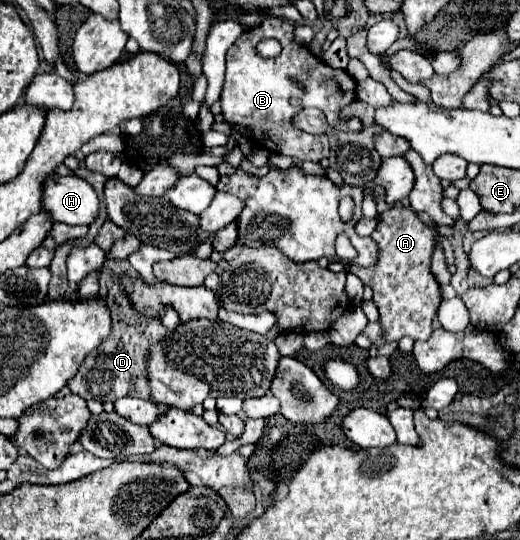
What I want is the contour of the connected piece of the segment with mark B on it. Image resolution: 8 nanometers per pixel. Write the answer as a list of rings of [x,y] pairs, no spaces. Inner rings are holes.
[[[266,18],[260,26],[252,28],[252,30],[244,30],[240,34],[240,38],[234,42],[234,46],[228,50],[226,54],[226,82],[224,82],[224,90],[220,94],[220,102],[222,102],[222,114],[226,116],[226,122],[232,126],[244,126],[250,130],[252,134],[252,142],[256,142],[262,148],[268,148],[270,152],[276,154],[284,154],[290,156],[294,160],[312,160],[312,162],[320,162],[322,158],[328,156],[330,152],[330,144],[328,144],[328,136],[326,134],[308,134],[298,130],[292,124],[292,118],[308,106],[320,108],[326,114],[326,120],[330,126],[334,128],[344,128],[344,130],[360,130],[362,122],[358,118],[348,118],[342,120],[340,112],[344,106],[348,106],[350,102],[354,102],[356,98],[356,80],[346,72],[346,70],[334,70],[328,64],[324,64],[320,58],[316,58],[306,46],[296,44],[294,42],[294,24],[290,24],[288,20],[282,18]],[[262,38],[276,38],[282,44],[282,54],[278,58],[262,58],[256,54],[256,44]],[[294,80],[302,80],[304,84],[298,86]],[[314,140],[320,140],[320,148],[314,148]]]

